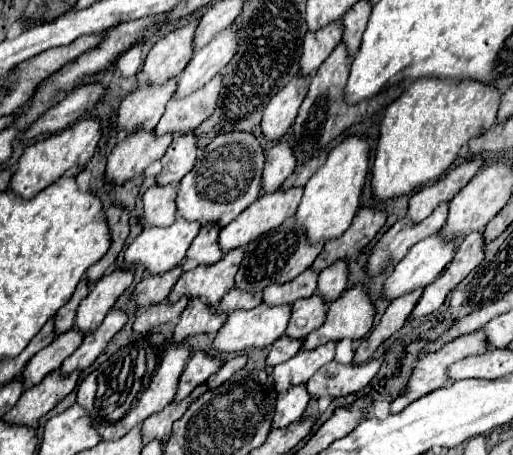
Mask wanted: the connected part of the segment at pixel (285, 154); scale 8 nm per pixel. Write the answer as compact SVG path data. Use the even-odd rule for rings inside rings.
M275 144L267 152L261 188L263 192L275 192L281 184L293 174L295 170L295 156L287 144Z

